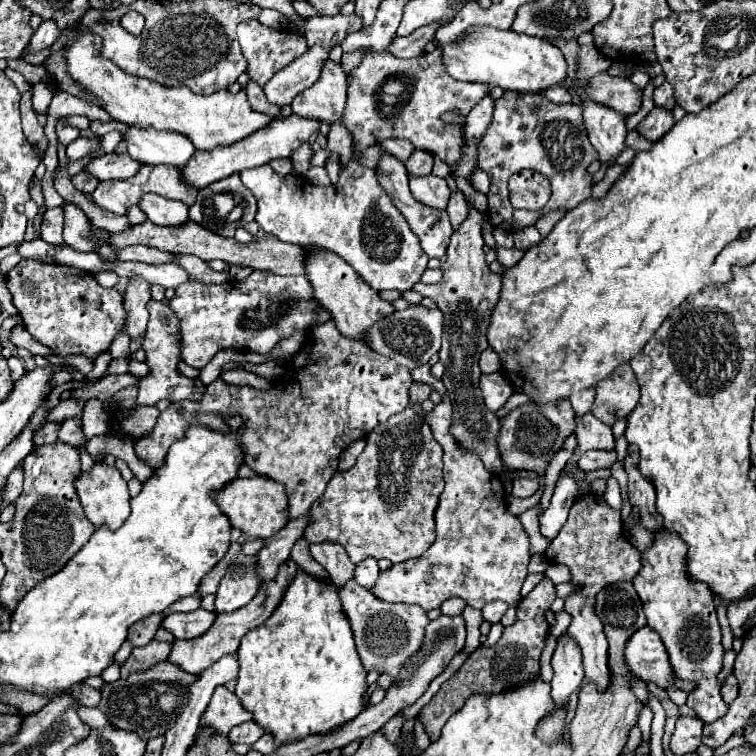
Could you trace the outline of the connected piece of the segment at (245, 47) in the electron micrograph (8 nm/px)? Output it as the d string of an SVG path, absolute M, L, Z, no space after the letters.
M247 20L241 22L237 26L237 40L241 44L243 56L247 58L249 66L247 66L247 74L251 80L255 80L259 86L265 86L269 78L273 78L275 72L279 72L281 68L285 68L287 64L291 64L297 56L305 54L309 50L307 42L303 36L291 32L291 30L277 30L277 28L269 28L265 24L261 24L259 20Z

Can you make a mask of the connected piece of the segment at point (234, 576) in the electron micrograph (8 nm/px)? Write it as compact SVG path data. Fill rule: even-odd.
M239 554L227 568L225 578L219 584L215 598L215 612L229 614L253 600L259 590L257 576L253 576L253 560L255 556Z

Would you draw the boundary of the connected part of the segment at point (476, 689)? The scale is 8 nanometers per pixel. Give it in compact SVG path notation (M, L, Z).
M545 576L517 606L517 622L503 630L499 642L491 648L477 648L465 664L439 688L439 692L431 698L427 706L419 712L417 720L423 724L431 742L435 742L441 734L441 728L449 720L451 714L461 710L461 706L473 694L501 694L507 690L515 690L527 682L539 678L539 658L545 648L545 638L549 632L549 624L545 620L545 612L555 600L555 584Z

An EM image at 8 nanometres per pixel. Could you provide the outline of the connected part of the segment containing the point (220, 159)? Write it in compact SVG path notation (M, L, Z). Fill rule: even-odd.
M291 114L287 118L275 118L269 126L265 126L255 136L241 140L241 144L231 144L231 148L215 148L213 152L197 152L197 156L193 156L193 160L189 160L189 168L185 168L181 174L195 188L205 188L211 182L227 178L235 172L241 172L241 170L247 170L253 166L263 166L275 158L289 158L301 144L305 144L309 140L309 136L313 132L319 130L319 126L321 126L319 120L303 118L297 114Z

